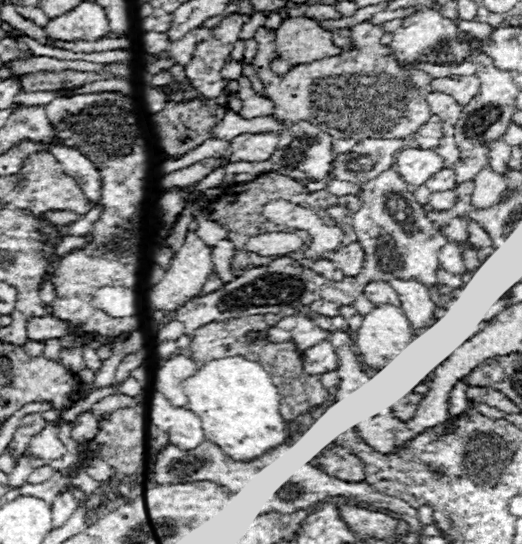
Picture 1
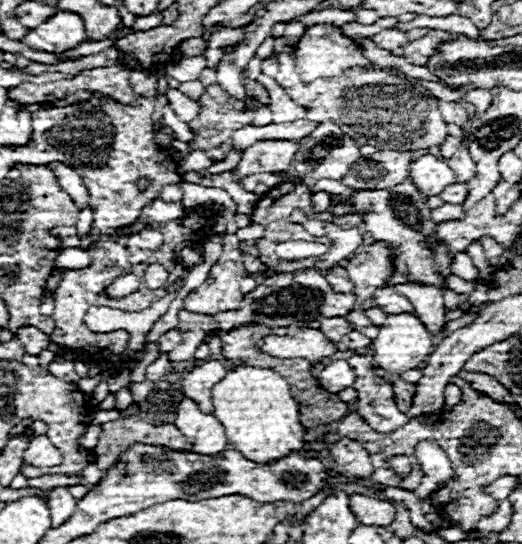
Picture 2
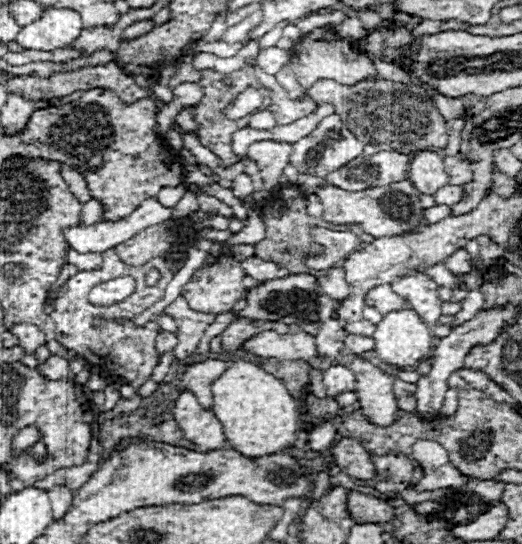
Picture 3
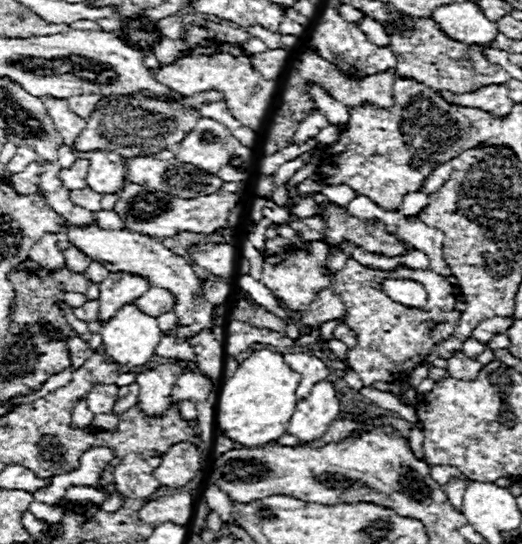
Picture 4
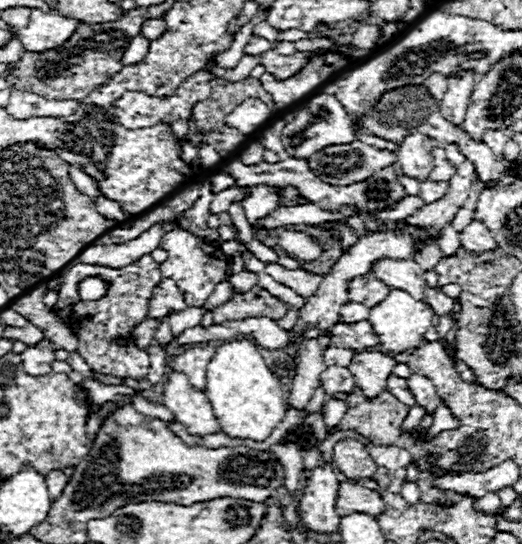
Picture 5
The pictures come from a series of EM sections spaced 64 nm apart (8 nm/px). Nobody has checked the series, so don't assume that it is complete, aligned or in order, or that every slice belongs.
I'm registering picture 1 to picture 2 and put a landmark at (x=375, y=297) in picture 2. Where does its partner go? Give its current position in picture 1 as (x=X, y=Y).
(x=358, y=285)

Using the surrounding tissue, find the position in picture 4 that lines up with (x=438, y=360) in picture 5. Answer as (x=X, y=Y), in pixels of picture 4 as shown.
(x=91, y=369)

